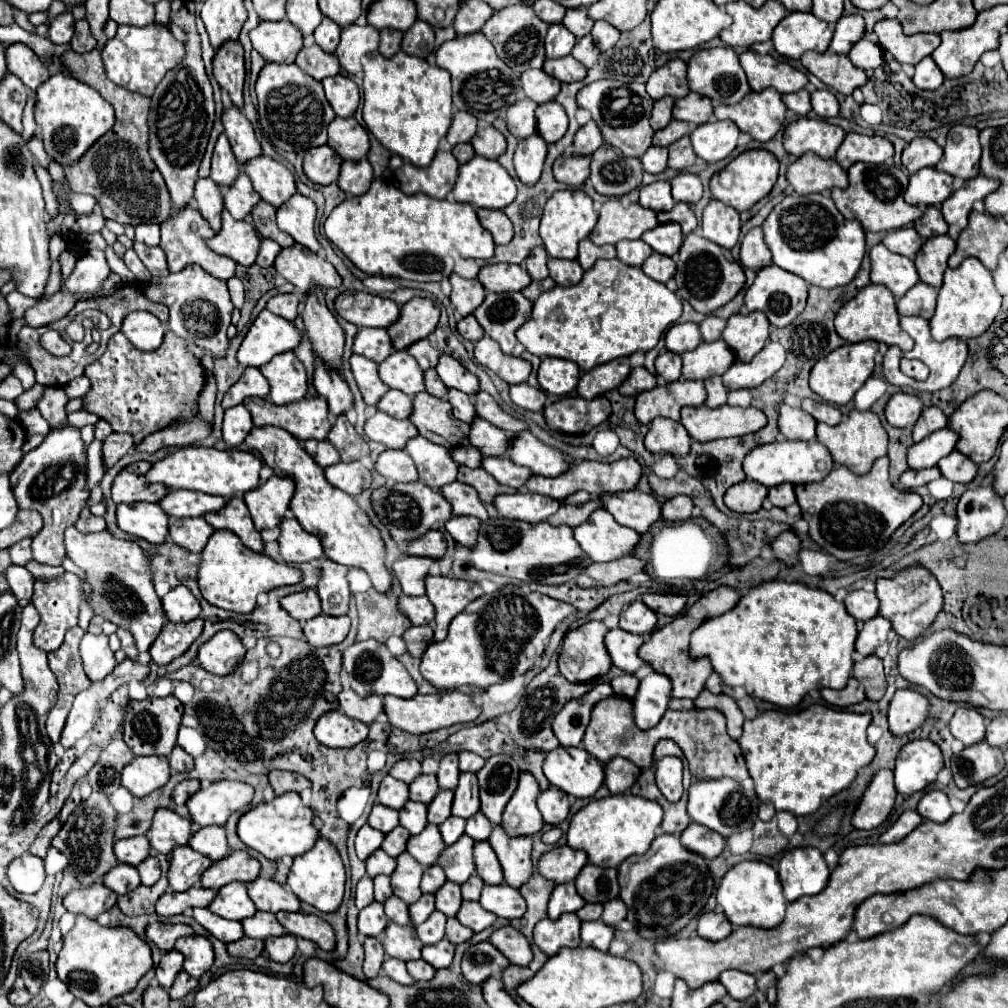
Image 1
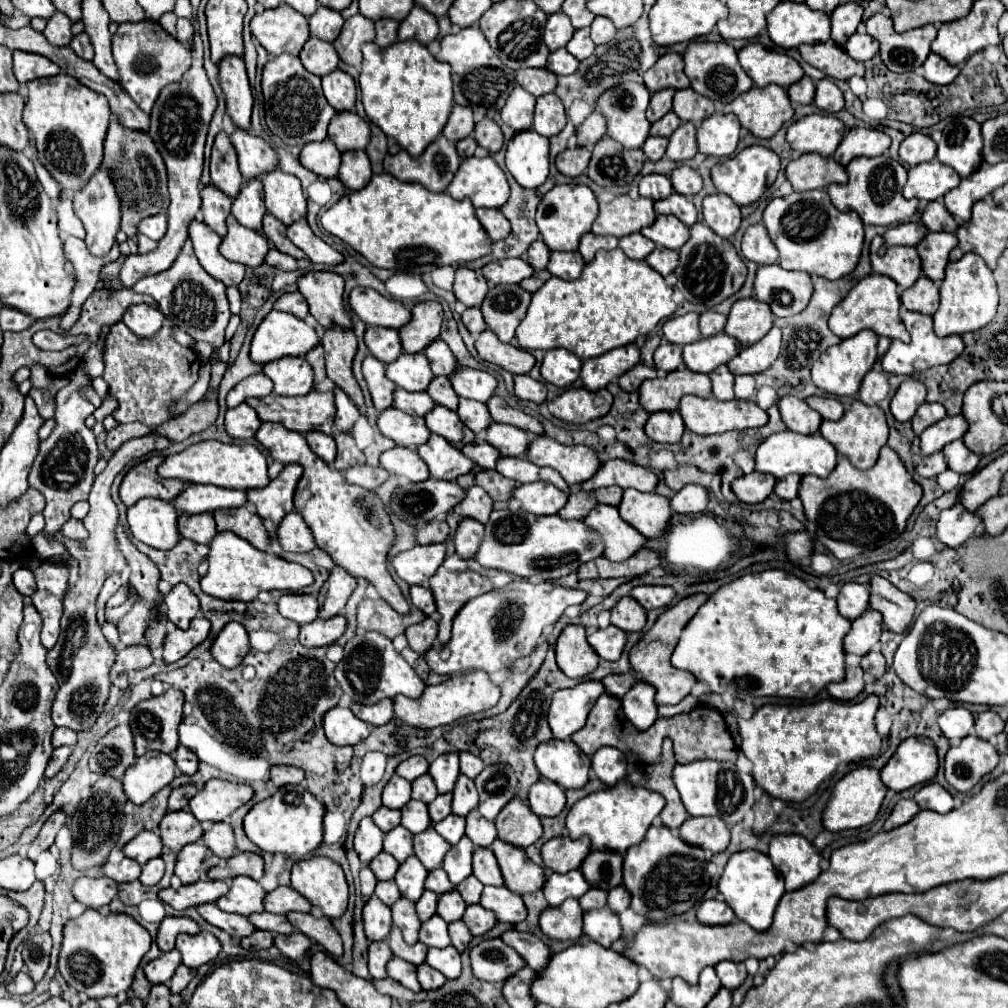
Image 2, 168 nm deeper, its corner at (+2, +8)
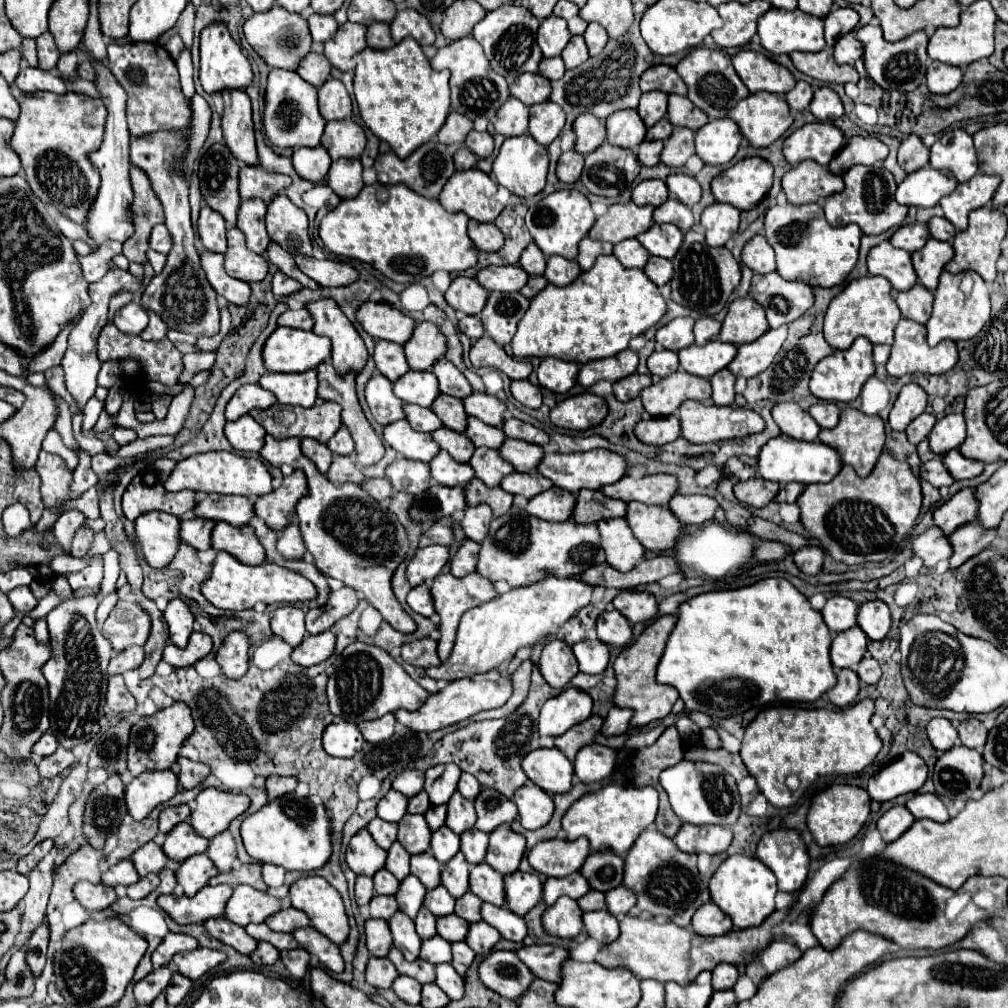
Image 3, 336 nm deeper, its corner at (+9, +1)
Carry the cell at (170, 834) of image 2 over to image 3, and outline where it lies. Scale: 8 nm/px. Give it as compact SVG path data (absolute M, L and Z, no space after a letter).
M186 821L178 823L170 833L166 833L162 843L164 853L178 863L182 863L182 859L188 859L190 855L204 853L206 847L208 847L208 839L200 837Z

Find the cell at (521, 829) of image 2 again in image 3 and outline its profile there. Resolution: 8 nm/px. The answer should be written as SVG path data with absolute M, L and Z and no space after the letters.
M500 825L490 833L486 863L498 873L506 875L518 869L520 859L526 851L526 839L520 833L514 833L510 825Z

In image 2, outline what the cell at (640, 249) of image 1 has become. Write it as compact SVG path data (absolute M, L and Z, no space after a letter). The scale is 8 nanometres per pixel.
M637 232L637 234L629 234L629 236L621 238L619 248L633 260L645 260L655 250L655 244Z

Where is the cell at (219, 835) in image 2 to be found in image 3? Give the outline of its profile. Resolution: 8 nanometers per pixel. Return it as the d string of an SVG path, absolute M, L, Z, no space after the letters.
M222 831L220 835L212 837L206 855L214 861L218 871L230 871L236 861L236 845L230 831Z

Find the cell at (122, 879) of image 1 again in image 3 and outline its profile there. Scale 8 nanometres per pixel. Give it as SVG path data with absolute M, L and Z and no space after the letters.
M130 859L120 861L118 865L110 867L110 869L102 875L102 883L104 883L104 885L110 885L110 887L116 887L116 885L128 887L128 885L136 883L138 879L140 879L140 877L138 877L138 873L136 873L136 869L134 869L134 865L132 865Z

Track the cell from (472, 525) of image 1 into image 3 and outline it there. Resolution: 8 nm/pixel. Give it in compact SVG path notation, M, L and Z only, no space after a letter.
M464 539L464 543L456 551L456 555L450 559L450 567L452 567L452 575L454 577L466 577L468 573L472 573L476 569L478 547L480 545L476 541Z

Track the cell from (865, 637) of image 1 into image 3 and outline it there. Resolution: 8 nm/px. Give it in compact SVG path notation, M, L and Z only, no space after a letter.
M858 625L834 635L832 647L830 647L830 659L836 669L844 667L856 667L864 657L868 647L868 637L864 631L860 631Z

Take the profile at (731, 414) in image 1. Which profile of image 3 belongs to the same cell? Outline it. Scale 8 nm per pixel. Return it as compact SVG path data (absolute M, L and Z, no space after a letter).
M684 401L678 409L680 425L682 425L682 437L690 443L714 443L714 441L726 441L736 437L746 437L752 433L760 433L764 429L764 419L748 409L732 407L718 407L712 403L698 403L698 401Z

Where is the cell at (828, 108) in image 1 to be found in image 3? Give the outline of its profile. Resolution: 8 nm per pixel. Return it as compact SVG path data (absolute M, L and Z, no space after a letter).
M820 87L814 91L810 111L818 121L836 121L844 115L844 107L842 107L840 97L828 87Z

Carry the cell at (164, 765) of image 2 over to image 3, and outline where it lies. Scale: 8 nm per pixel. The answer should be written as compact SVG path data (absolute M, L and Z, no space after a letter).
M144 771L142 775L134 777L124 791L124 801L128 813L140 821L144 819L156 805L166 803L178 791L178 777L166 771Z

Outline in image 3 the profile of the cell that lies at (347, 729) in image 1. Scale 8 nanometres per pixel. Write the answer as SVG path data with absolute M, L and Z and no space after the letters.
M334 721L324 729L324 751L332 757L354 757L362 745L364 737L356 725L346 721Z

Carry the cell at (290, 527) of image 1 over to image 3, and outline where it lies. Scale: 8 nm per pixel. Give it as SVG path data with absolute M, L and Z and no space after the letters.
M290 523L278 537L278 553L286 559L302 559L302 555L306 553L306 547L296 523Z

